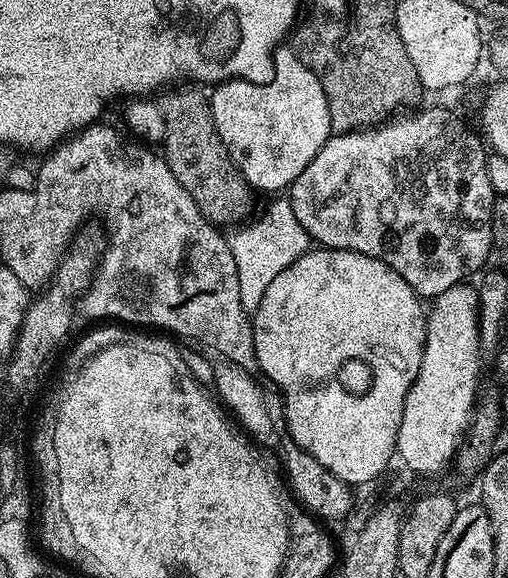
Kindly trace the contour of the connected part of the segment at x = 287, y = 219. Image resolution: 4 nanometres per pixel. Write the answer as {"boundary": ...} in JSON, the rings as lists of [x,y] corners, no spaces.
{"boundary":[[[290,199],[273,201],[259,216],[240,225],[233,236],[228,237],[230,250],[233,252],[234,264],[237,266],[238,292],[241,294],[242,307],[253,314],[260,306],[269,283],[283,272],[289,264],[307,253],[311,241],[308,234],[297,220]]]}

